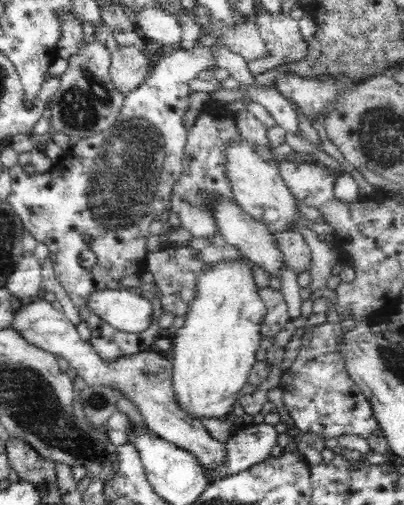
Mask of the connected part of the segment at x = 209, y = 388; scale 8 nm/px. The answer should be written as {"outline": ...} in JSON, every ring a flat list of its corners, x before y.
{"outline":[[248,259,229,260,212,263,212,266,199,276,198,292,188,307,184,325,177,328,172,340,171,361,173,364,172,386,176,403,181,410,200,422,202,416,212,416,220,421,227,418,226,412,238,402,238,392,247,384,249,372,256,362,256,350,260,348,261,321,267,312,266,305,258,295,258,285,254,280,254,266]]}

